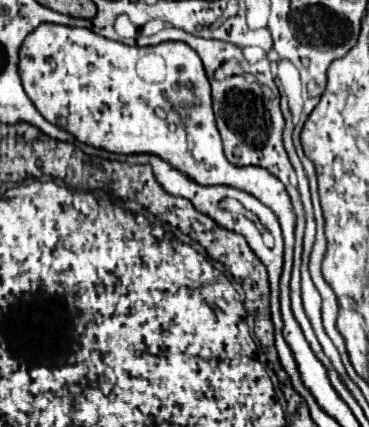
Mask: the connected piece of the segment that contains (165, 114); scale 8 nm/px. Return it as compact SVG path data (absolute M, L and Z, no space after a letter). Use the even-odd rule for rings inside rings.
M41 24L25 38L21 46L19 76L23 80L27 96L41 112L41 116L47 122L73 134L79 142L115 154L159 156L179 172L185 172L185 176L189 176L191 180L197 180L197 184L225 184L239 188L273 210L273 214L279 218L285 240L285 264L279 284L285 340L289 340L289 348L293 348L297 368L301 368L301 380L305 388L313 392L313 398L337 400L341 408L347 408L347 404L337 396L331 382L327 380L325 366L309 348L291 312L289 278L293 266L295 230L295 214L291 208L291 200L285 192L285 186L265 168L237 168L227 162L211 108L211 86L197 52L185 42L163 42L149 48L133 48L97 36L87 28ZM147 54L159 54L165 60L167 78L159 84L149 84L137 74L137 60ZM169 94L177 96L177 104L169 100Z

